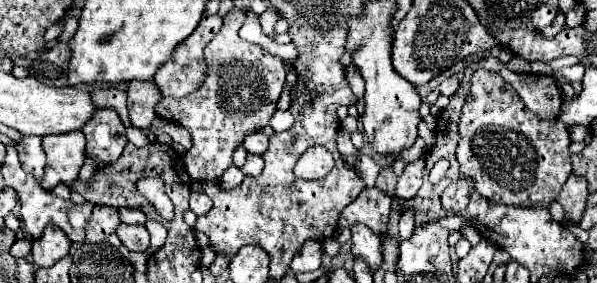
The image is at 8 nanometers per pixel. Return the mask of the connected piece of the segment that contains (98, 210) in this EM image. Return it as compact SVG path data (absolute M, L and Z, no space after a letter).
M94 205L90 223L86 225L86 241L88 243L106 241L108 235L112 235L118 225L120 225L118 209L108 205Z

